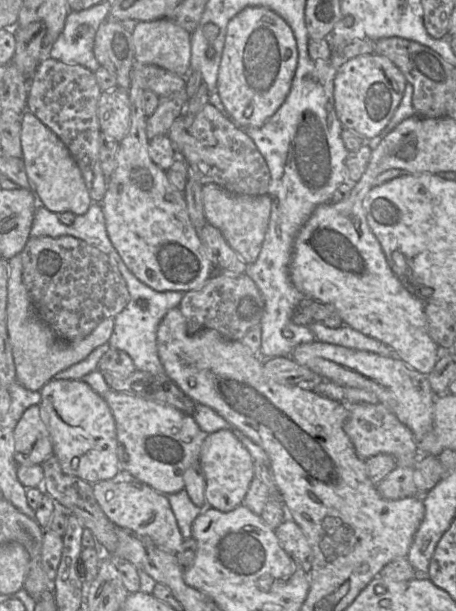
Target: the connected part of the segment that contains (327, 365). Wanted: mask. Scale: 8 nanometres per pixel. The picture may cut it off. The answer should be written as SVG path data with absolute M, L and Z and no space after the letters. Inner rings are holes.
M314 340L295 347L291 358L312 370L315 375L343 387L367 390L376 395L413 433L416 441L422 439L433 427L435 394L428 375L407 366L395 355L382 356L373 352L355 350Z

